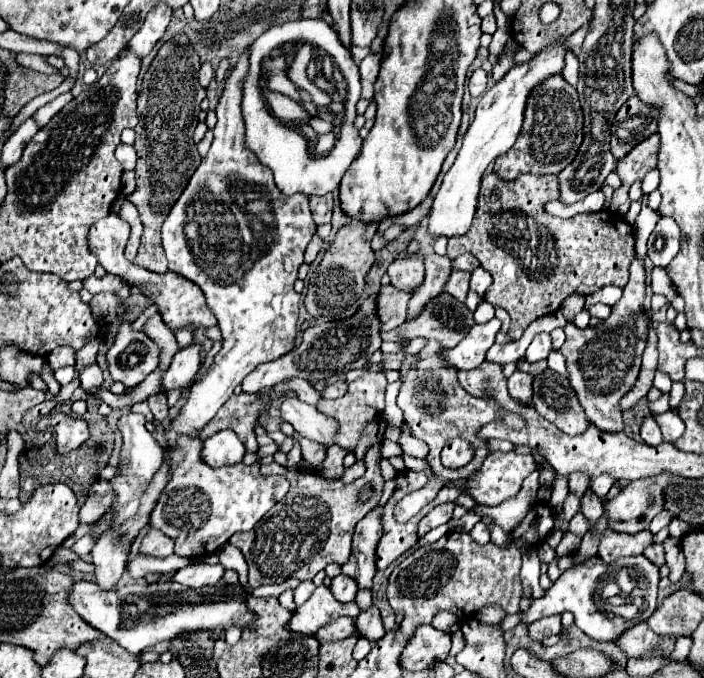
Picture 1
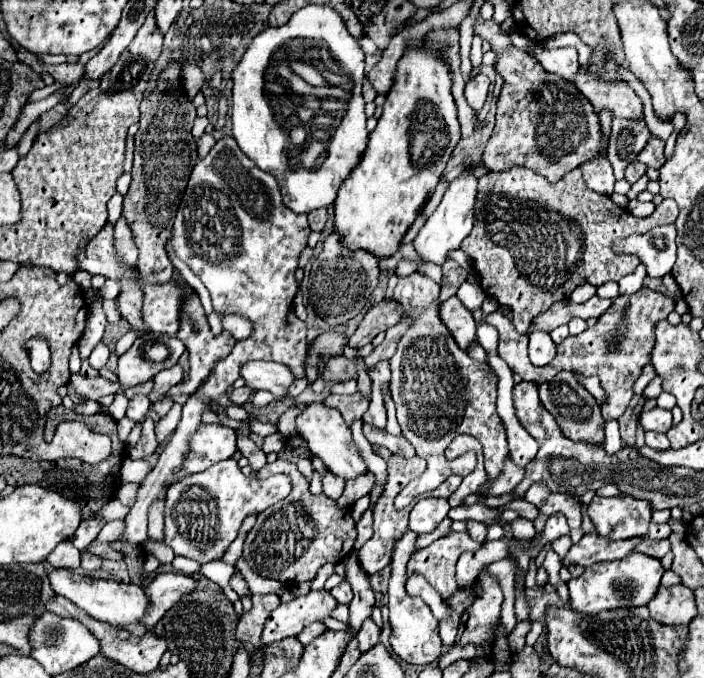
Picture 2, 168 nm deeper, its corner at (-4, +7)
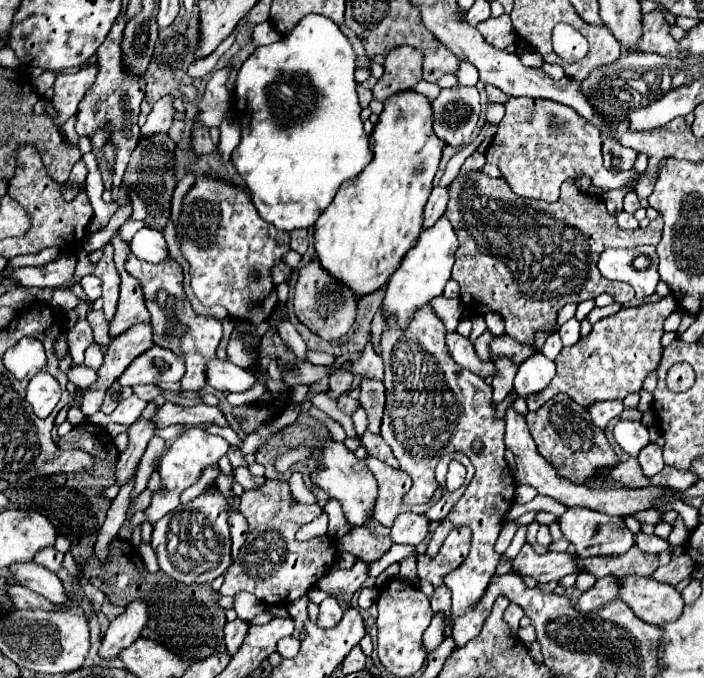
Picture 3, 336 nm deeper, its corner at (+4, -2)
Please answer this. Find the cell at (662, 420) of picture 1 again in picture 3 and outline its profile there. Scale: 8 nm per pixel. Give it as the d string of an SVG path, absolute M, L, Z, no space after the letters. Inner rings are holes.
M620 420L614 426L614 440L624 452L637 458L640 450L648 444L648 430L640 422Z

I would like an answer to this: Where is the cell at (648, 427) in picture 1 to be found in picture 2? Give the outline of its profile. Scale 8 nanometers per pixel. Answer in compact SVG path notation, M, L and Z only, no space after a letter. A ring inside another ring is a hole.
M656 431L646 433L646 445L652 447L652 449L658 449L658 451L664 451L664 449L670 447L668 437L664 433L656 433Z

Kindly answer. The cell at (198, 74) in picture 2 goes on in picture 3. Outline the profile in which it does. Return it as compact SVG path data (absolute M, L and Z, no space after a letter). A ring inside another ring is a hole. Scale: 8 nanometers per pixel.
M164 96L154 104L152 112L148 114L146 124L142 126L140 138L150 138L152 134L168 132L170 124L174 122L174 106L172 106L172 102L174 102L172 96Z

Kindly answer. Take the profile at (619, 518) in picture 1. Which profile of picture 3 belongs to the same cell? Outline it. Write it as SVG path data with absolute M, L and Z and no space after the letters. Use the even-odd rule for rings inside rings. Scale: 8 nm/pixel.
M568 508L560 518L558 518L562 536L574 544L576 554L580 558L590 558L590 556L608 556L608 554L620 554L626 552L628 548L634 546L634 536L626 528L624 520L620 516L604 516L600 512L588 510L588 508Z

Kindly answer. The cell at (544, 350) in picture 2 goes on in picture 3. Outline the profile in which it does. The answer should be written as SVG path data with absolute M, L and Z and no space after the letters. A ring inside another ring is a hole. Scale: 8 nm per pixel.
M542 352L530 356L520 368L514 378L514 392L520 398L528 398L536 392L542 392L556 374L556 364L548 360Z

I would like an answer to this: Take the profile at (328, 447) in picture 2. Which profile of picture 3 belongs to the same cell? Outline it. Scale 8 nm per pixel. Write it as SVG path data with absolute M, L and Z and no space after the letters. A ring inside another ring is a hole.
M328 440L328 446L320 450L320 458L322 458L322 466L328 466L328 468L320 468L318 472L314 472L312 474L314 482L326 494L334 496L342 504L342 510L352 526L366 526L366 522L374 516L374 504L378 498L378 486L376 486L374 474L342 442Z

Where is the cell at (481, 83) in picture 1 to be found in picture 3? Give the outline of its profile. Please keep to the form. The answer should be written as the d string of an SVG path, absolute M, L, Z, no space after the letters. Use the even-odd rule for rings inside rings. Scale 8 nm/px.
M454 86L454 88L446 88L438 94L438 98L432 100L432 130L436 136L440 136L440 140L448 146L460 148L464 144L470 142L472 132L476 128L478 122L478 114L480 114L480 96L478 90L466 88L466 86Z

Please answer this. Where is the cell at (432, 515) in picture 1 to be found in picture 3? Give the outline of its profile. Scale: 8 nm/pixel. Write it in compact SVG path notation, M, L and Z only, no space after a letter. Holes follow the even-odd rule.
M414 512L398 514L390 528L390 538L396 544L418 546L426 538L426 534L428 534L428 518Z

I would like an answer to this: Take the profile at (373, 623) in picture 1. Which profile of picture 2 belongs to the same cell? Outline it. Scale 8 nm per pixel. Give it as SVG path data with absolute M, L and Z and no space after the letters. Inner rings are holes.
M366 619L358 631L358 643L360 643L360 651L366 653L370 647L374 647L378 641L380 641L380 627L372 621L372 619Z

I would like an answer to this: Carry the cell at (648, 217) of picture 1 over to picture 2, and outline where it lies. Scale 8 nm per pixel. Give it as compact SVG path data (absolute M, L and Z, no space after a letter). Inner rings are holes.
M640 263L640 265L636 267L634 273L626 275L624 279L618 281L618 285L620 285L620 293L622 293L622 295L624 295L624 293L636 293L638 289L642 289L642 281L644 281L644 277L646 277L646 269L644 269L644 265Z

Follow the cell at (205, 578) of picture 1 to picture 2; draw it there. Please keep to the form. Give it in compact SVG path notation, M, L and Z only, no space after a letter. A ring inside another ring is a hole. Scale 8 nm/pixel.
M170 571L170 573L156 575L154 581L148 587L144 587L146 593L150 595L150 601L152 601L152 607L148 611L148 619L144 619L144 625L154 627L162 619L162 615L174 603L180 601L182 595L196 591L196 587L198 587L198 579L184 575L184 573Z

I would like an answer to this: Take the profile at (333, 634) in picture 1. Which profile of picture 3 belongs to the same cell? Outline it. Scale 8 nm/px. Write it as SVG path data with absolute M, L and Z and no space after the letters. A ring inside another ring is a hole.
M288 636L288 638L282 638L282 640L278 642L276 652L278 652L282 658L292 658L292 656L296 656L298 648L300 648L300 640Z

